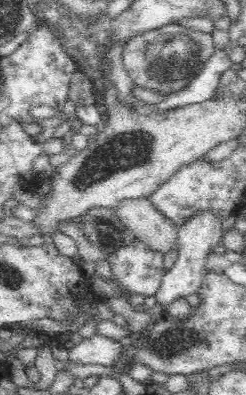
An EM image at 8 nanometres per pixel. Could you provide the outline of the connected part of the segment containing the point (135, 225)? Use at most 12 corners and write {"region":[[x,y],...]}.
{"region":[[147,198],[119,201],[121,224],[147,247],[169,253],[177,230]]}

